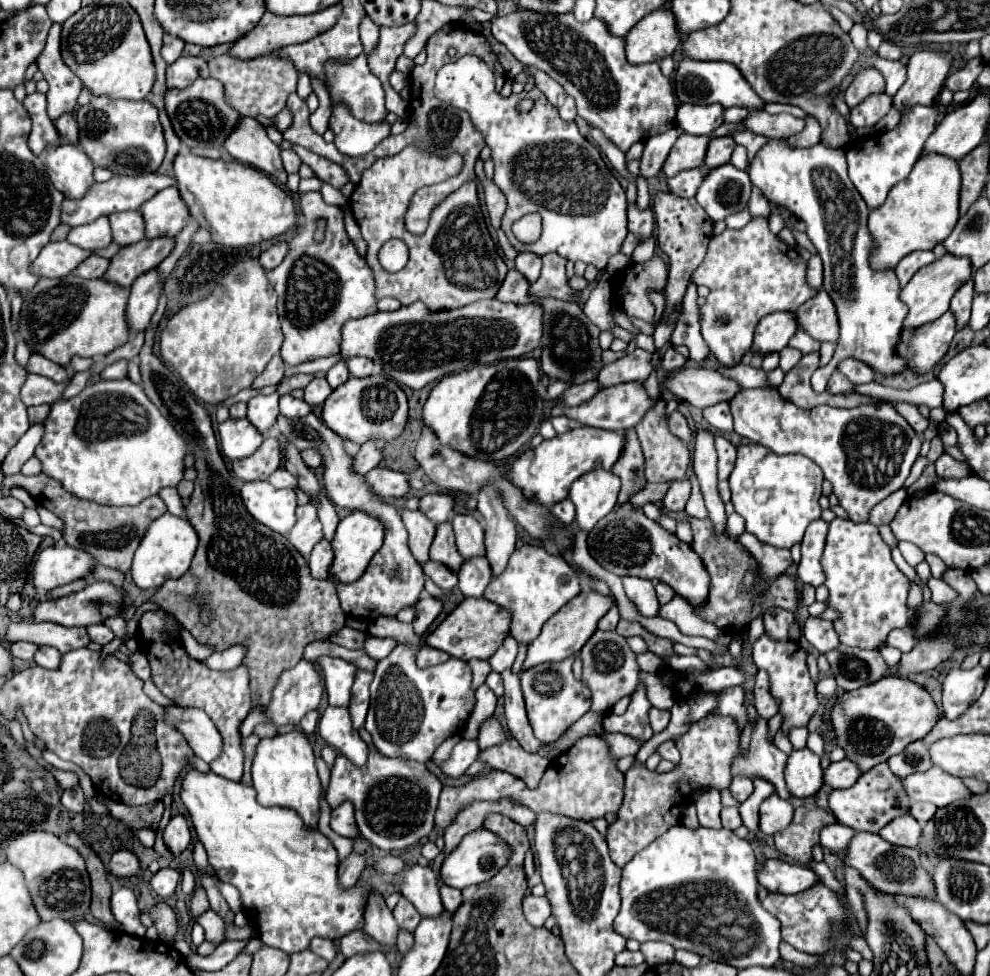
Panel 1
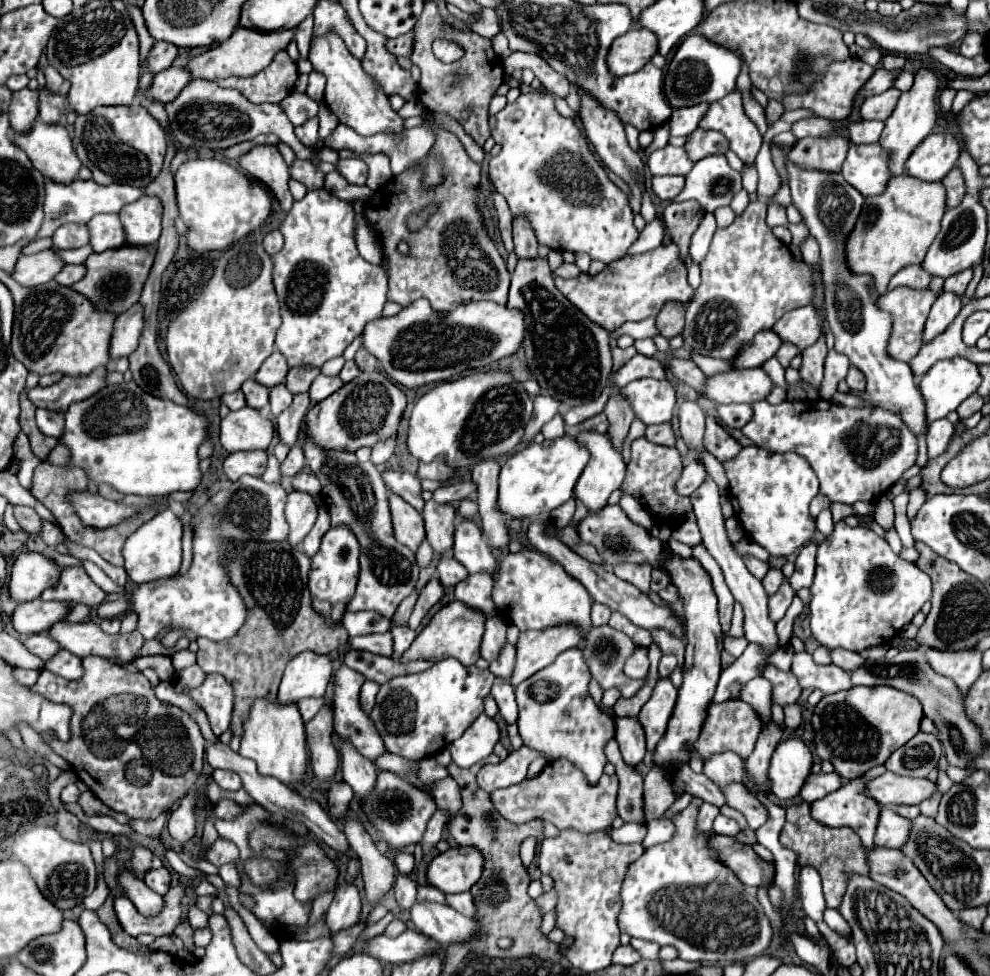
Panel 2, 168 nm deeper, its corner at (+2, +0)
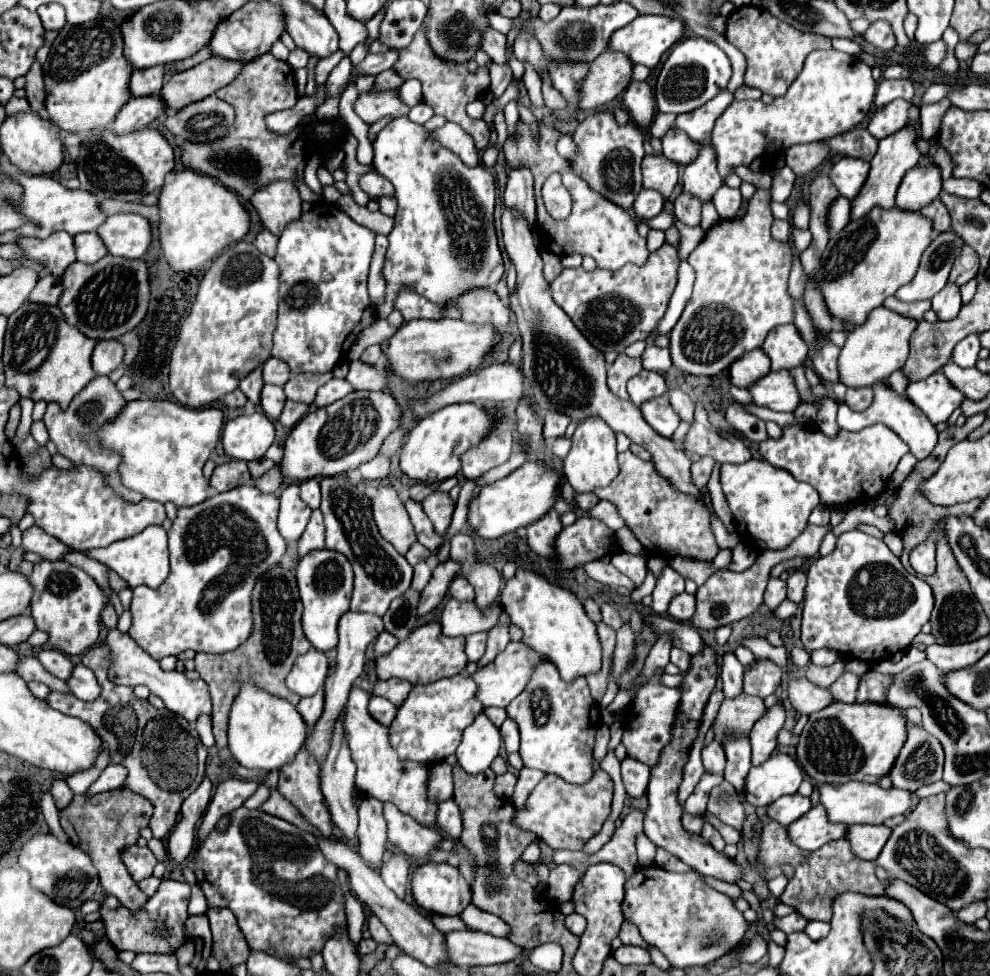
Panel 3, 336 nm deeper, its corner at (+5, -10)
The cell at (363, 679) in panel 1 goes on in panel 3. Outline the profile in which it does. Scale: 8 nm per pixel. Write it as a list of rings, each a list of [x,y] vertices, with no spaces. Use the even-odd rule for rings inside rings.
[[[371,696],[369,700],[369,714],[383,726],[391,724],[393,716],[395,716],[395,704],[391,704],[387,698],[381,696]]]

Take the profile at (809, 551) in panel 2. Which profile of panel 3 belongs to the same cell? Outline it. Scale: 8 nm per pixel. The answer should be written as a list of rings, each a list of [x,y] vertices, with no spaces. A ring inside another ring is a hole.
[[[793,570],[789,574],[789,580],[787,580],[787,598],[793,600],[793,602],[801,602],[803,592],[805,592],[805,582],[807,582],[805,572],[803,570]]]

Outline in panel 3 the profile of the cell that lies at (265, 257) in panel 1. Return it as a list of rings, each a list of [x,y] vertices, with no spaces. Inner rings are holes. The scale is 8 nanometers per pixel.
[[[263,230],[257,238],[255,238],[255,246],[259,252],[263,252],[265,256],[273,258],[275,250],[277,250],[277,236],[273,236],[269,230]]]

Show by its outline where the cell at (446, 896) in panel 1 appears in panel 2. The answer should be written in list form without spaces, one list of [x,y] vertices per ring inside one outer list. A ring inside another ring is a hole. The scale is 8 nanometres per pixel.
[[[470,892],[448,894],[446,900],[448,900],[448,906],[452,906],[454,910],[458,910],[460,914],[464,914],[468,918],[474,918],[476,916],[476,906],[474,906],[474,900],[472,900],[472,894]]]

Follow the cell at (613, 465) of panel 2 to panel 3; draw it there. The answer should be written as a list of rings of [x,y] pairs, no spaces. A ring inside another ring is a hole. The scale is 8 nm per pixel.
[[[591,418],[577,426],[571,438],[571,450],[563,460],[563,474],[567,476],[567,482],[573,486],[577,494],[595,492],[597,488],[609,486],[617,478],[619,464],[615,450],[615,432],[607,424],[603,424],[603,420]]]

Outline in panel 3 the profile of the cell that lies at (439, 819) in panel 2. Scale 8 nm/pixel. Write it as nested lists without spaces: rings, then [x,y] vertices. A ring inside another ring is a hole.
[[[447,800],[443,804],[439,804],[437,810],[437,824],[440,830],[450,838],[457,838],[461,832],[461,816],[459,816],[459,808],[453,800]]]

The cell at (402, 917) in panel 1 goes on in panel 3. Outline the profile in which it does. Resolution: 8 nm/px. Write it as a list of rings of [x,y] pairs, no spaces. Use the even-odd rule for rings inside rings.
[[[403,854],[391,856],[383,868],[381,868],[381,878],[391,888],[399,898],[405,900],[407,894],[407,884],[409,884],[409,862],[405,860]]]

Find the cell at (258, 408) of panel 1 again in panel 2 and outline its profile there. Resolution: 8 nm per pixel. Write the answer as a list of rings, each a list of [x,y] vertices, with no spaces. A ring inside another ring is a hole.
[[[250,378],[242,384],[242,392],[246,396],[248,406],[252,406],[256,410],[266,408],[266,404],[268,404],[268,388],[266,386],[262,386],[262,384],[254,382],[254,378]]]

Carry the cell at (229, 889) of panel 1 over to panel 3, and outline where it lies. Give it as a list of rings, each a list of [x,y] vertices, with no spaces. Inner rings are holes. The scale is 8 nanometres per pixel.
[[[163,880],[155,896],[149,898],[149,904],[139,912],[131,912],[121,906],[115,896],[107,896],[101,906],[101,918],[105,922],[105,936],[117,950],[133,950],[133,952],[175,952],[187,938],[183,938],[183,926],[187,920],[187,904],[189,904],[191,888],[185,882]]]

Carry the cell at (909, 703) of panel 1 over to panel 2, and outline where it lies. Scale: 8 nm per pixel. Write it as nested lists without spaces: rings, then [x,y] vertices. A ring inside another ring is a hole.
[[[854,686],[824,696],[812,714],[816,754],[820,760],[832,762],[842,778],[860,778],[860,774],[866,774],[870,768],[884,764],[894,750],[918,734],[922,716],[922,706],[914,696],[890,686]]]

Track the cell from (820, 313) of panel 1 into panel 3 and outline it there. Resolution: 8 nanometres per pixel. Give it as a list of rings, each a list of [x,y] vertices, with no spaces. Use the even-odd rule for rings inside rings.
[[[783,324],[779,328],[773,328],[763,342],[763,350],[771,358],[771,370],[803,366],[809,356],[809,348],[795,324]]]

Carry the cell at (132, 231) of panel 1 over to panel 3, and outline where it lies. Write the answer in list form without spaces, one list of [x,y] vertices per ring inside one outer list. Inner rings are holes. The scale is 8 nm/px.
[[[85,232],[75,236],[75,248],[77,248],[77,260],[85,264],[95,264],[109,254],[107,246],[103,244],[97,232]]]

